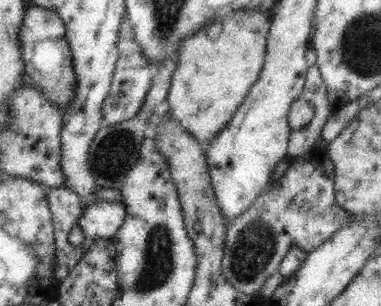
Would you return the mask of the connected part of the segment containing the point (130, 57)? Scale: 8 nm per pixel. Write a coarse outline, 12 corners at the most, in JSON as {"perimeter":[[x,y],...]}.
{"perimeter":[[121,24],[119,56],[102,104],[107,124],[143,112],[149,61]]}

